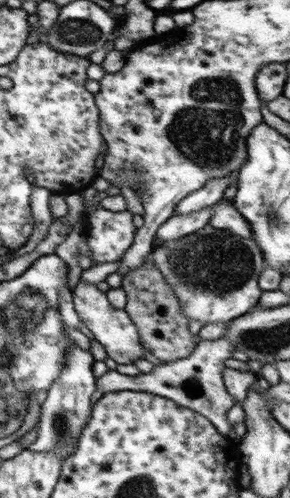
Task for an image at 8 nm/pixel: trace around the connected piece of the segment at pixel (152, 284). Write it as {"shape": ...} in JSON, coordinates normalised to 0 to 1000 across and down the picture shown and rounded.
{"shape":[[[521,514],[507,516],[493,532],[428,552],[417,578],[438,592],[424,622],[476,659],[476,671],[510,709],[559,729],[600,727],[662,713],[679,695],[666,681],[683,673],[662,673],[648,663],[655,641],[624,627],[614,598],[528,530]]]}

